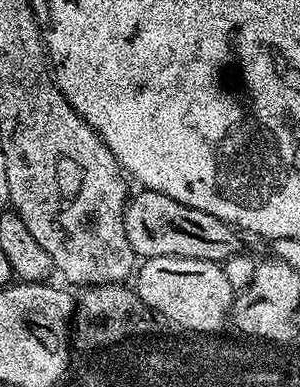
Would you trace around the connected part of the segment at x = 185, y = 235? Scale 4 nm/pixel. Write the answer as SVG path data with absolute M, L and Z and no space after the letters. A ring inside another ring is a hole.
M147 189L137 192L129 198L124 209L124 224L126 241L130 241L134 253L141 260L177 255L223 264L231 255L241 254L241 236L218 217L210 217L210 213L202 213L202 209L190 209L174 201L174 197L166 197L166 193Z

